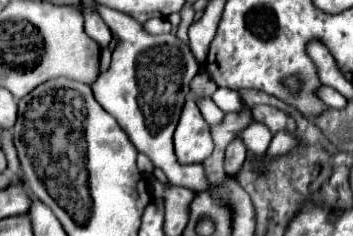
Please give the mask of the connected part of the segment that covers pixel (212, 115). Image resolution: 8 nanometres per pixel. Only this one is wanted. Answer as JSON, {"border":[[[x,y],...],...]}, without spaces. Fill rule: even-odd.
{"border":[[[208,96],[196,98],[196,104],[198,104],[202,116],[208,120],[208,124],[218,124],[224,118],[224,112],[212,102],[212,98],[208,98]]]}

